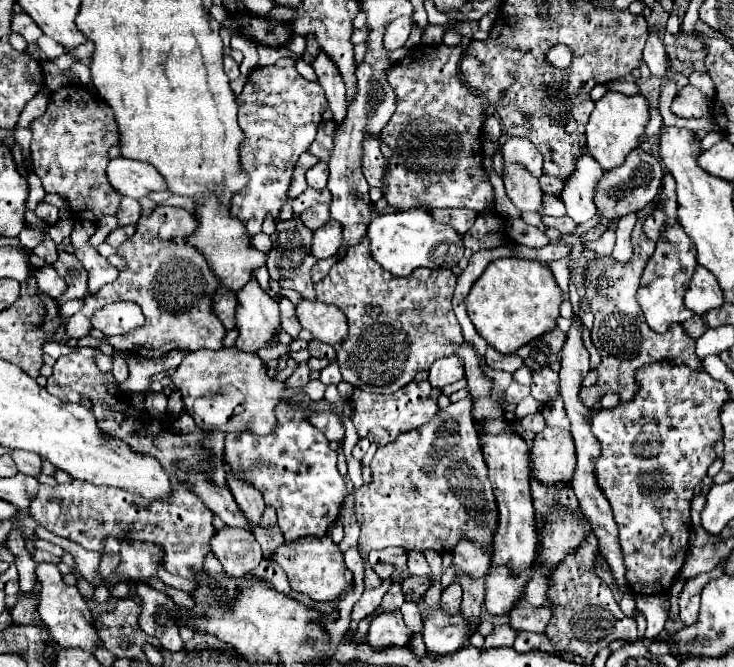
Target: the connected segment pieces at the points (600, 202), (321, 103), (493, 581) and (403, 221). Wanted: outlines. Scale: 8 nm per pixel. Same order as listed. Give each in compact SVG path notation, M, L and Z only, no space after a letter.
M635 148L617 170L605 172L601 178L601 186L597 188L597 194L595 194L595 204L597 204L597 208L601 208L605 212L605 220L582 236L581 245L583 249L605 232L605 224L609 218L643 210L649 202L653 202L653 198L657 196L663 174L665 174L665 170L663 170L661 162L655 156L651 156L649 152L645 152L643 148Z
M291 58L277 60L273 66L265 68L255 68L243 92L237 96L237 106L239 106L239 128L245 134L245 140L239 146L239 156L241 156L241 170L249 176L249 182L231 196L231 206L229 214L231 218L237 218L249 236L255 236L261 232L261 224L267 216L275 218L279 216L281 206L287 202L287 192L291 184L291 174L297 164L297 158L309 148L309 144L315 140L317 126L323 122L323 112L327 110L327 98L317 82L305 80Z
M505 566L491 570L485 578L485 606L491 614L507 614L513 608L513 602L523 594L525 582L529 580L531 570L521 572L521 576L511 576Z
M423 206L379 216L377 222L369 224L367 236L371 240L371 256L395 276L407 276L419 266L453 268L463 258L461 236L451 226L435 222L433 214Z

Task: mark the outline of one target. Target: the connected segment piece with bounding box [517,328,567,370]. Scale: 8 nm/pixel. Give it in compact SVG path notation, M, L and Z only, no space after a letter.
M553 328L551 332L535 338L533 342L521 346L517 350L517 356L523 358L525 366L529 370L541 370L543 366L549 366L559 360L561 348L565 344L565 334L559 328Z

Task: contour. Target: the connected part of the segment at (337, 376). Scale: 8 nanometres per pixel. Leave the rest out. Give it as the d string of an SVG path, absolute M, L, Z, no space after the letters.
M336 361L321 370L321 382L323 384L339 384L341 382L341 372L339 372L339 364Z

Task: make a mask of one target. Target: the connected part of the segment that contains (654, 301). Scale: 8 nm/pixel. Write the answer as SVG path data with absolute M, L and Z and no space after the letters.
M667 224L661 230L659 240L655 242L657 248L653 256L647 260L647 266L641 276L641 284L637 290L637 302L647 318L647 324L655 332L665 332L673 322L685 322L687 318L693 316L691 310L685 308L683 296L689 288L689 280L695 274L695 246L693 240L685 234L683 226L677 224Z

